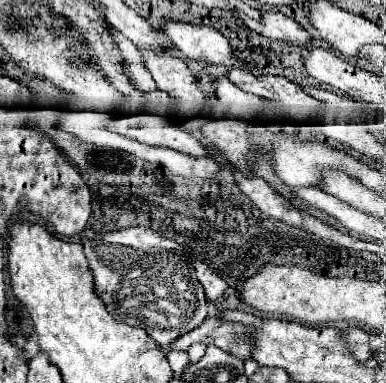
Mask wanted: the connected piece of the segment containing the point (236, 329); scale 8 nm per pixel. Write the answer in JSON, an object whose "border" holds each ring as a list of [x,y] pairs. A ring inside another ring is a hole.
{"border":[[[218,313],[208,315],[200,327],[178,337],[172,343],[172,349],[188,349],[196,341],[216,345],[242,361],[252,355],[252,343],[248,343],[248,327],[240,327],[240,323],[224,323]]]}

